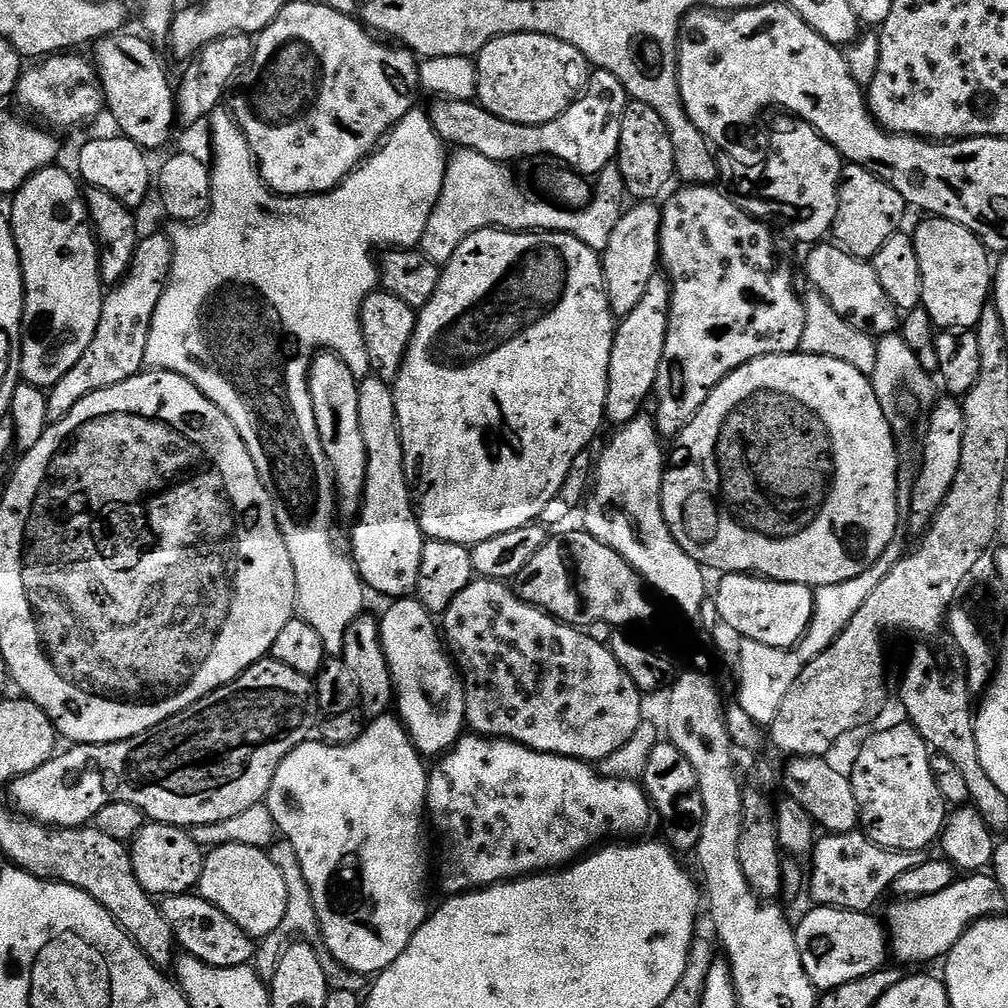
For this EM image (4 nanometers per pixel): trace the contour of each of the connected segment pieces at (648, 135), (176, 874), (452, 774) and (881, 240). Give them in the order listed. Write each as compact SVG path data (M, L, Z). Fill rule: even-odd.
M629 99L622 114L622 130L614 167L622 174L625 193L636 202L652 202L663 197L669 191L668 183L677 179L674 142L670 142L670 130L654 106Z
M155 822L145 823L142 831L130 842L132 854L132 865L138 882L142 882L142 890L146 890L153 898L165 896L182 896L191 893L199 885L204 869L205 849L200 849L198 841L192 837L191 831L179 828L173 824L157 824Z
M465 734L460 737L460 741L456 743L456 747L451 752L433 764L436 765L431 765L428 773L426 812L430 817L431 827L433 824L437 834L440 835L440 884L448 891L449 897L462 896L464 893L474 892L478 888L489 888L491 884L519 880L521 876L531 876L538 872L563 868L581 859L593 846L607 841L611 837L608 836L611 832L616 835L613 836L616 838L636 838L647 833L644 831L647 830L648 823L654 820L654 805L649 800L647 792L636 780L615 780L609 776L601 776L591 763L575 760L569 756L535 752L526 746L514 743L512 740L498 740L475 734Z
M845 163L840 169L840 190L837 192L838 214L832 223L831 235L835 243L858 258L871 261L872 257L886 246L886 238L901 231L906 205L902 194L894 190L882 178L872 173L871 168Z

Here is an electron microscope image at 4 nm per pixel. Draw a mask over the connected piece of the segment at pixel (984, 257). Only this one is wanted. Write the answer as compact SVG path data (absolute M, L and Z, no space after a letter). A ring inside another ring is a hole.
M924 218L912 236L922 266L921 305L928 311L937 329L975 329L982 310L990 302L994 288L994 264L984 243L958 222Z

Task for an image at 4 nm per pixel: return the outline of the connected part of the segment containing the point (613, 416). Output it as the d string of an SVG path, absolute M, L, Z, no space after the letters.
M658 274L650 278L650 286L646 286L646 294L638 301L638 306L630 310L630 314L619 321L614 346L610 350L610 370L608 371L608 393L606 394L606 410L604 415L607 423L619 426L630 422L635 416L641 415L644 399L653 395L658 378L658 370L662 366L662 350L666 346L666 330L668 315L672 305L672 286L668 283L667 275Z

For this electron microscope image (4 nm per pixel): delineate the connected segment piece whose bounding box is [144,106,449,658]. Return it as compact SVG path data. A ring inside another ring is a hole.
M221 106L213 110L210 117L210 125L212 124L212 160L210 156L210 167L212 169L212 207L209 208L207 216L199 222L176 222L167 229L166 235L171 238L174 246L174 262L170 270L170 278L166 290L162 294L162 302L158 302L158 310L154 310L154 322L150 330L150 342L146 346L145 365L149 369L159 370L162 372L173 372L174 374L182 374L182 378L190 378L190 382L194 382L194 386L198 386L198 390L202 390L202 394L206 394L206 398L210 398L210 402L214 402L214 406L218 406L218 410L222 410L222 414L226 414L226 418L230 418L230 422L234 422L234 426L238 430L238 434L242 434L242 442L246 442L246 450L250 450L250 458L254 458L254 466L258 470L258 474L262 478L262 482L268 487L268 493L272 496L272 501L276 507L276 521L282 530L282 538L286 538L286 550L290 550L290 562L294 562L294 578L296 579L296 612L299 619L306 621L310 626L314 626L314 630L318 630L318 638L322 638L322 646L325 653L332 658L340 658L344 655L344 643L346 642L346 630L350 626L350 622L354 622L354 618L358 618L365 611L364 595L366 589L364 581L360 578L360 573L356 571L356 565L347 555L340 553L340 548L336 545L336 520L338 521L338 505L336 503L336 490L332 483L332 467L328 464L326 454L322 450L322 442L318 434L318 426L314 418L314 406L310 398L310 390L308 389L308 368L312 365L312 357L317 355L321 350L326 352L335 352L342 358L342 362L346 362L346 366L350 366L350 370L357 374L367 373L370 369L370 354L366 354L366 342L362 338L362 330L360 329L360 307L362 302L378 288L378 264L372 260L372 248L380 248L379 250L412 250L417 247L422 238L422 234L426 234L426 222L430 222L430 214L434 210L434 206L438 202L438 194L442 194L442 182L446 178L446 166L448 165L449 153L446 151L446 145L441 140L440 135L435 132L431 126L424 128L404 128L405 126L397 126L388 133L386 139L381 143L380 147L361 163L360 167L354 169L349 176L343 180L338 187L330 192L321 192L311 196L281 196L272 191L265 184L260 176L260 170L256 167L256 160L252 156L250 146L246 142L246 138L240 133L240 127L236 121L236 117L232 115L227 107Z

